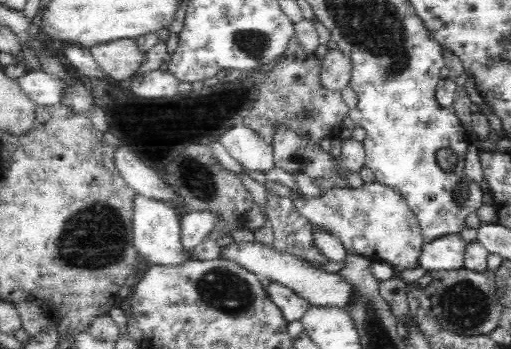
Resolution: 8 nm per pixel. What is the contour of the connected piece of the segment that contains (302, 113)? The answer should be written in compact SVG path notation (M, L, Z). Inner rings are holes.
M293 33L283 53L271 62L271 71L263 73L257 85L257 99L243 122L269 145L273 144L273 137L279 127L296 133L304 145L319 143L325 137L331 137L335 131L343 128L341 121L348 117L350 109L339 90L325 88L321 84L321 66L322 59L315 56L315 51L303 47L297 34Z

